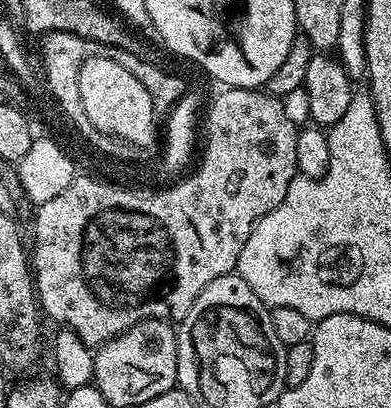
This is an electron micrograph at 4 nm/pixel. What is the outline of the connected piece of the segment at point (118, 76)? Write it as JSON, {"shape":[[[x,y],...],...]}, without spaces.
{"shape":[[[98,54],[88,56],[79,68],[81,101],[87,119],[101,134],[112,136],[115,139],[123,139],[135,147],[152,147],[156,143],[154,140],[157,114],[153,110],[153,98],[149,98],[149,90],[145,90],[145,86],[141,86],[141,82],[137,82],[137,78],[133,78],[133,74],[129,74],[129,70],[125,70],[125,66],[121,66],[121,62],[117,58],[109,54],[103,55],[107,56],[98,56]]]}

